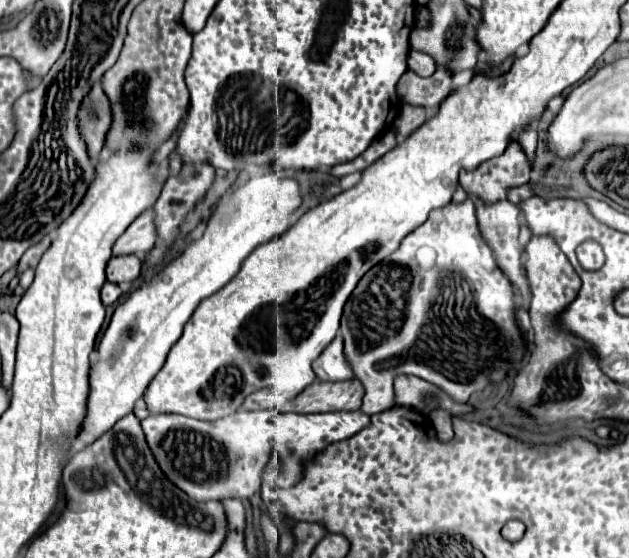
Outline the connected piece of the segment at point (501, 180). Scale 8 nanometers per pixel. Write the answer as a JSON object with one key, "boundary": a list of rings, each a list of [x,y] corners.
{"boundary":[[[514,137],[508,141],[508,147],[500,157],[484,161],[474,171],[460,171],[460,185],[466,189],[466,193],[474,193],[488,203],[506,199],[508,187],[524,185],[528,181],[530,163],[522,145]]]}

